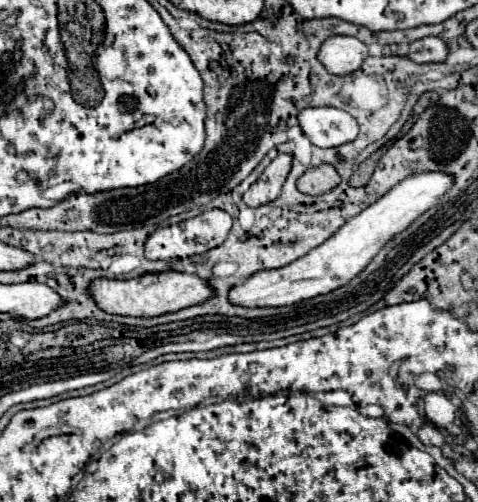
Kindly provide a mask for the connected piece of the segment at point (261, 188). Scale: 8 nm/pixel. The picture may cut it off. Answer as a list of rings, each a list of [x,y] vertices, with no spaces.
[[[278,154],[262,172],[262,176],[248,188],[248,192],[242,196],[244,204],[250,208],[258,208],[262,204],[268,204],[280,196],[280,190],[284,186],[284,180],[290,172],[292,156],[290,154]]]

